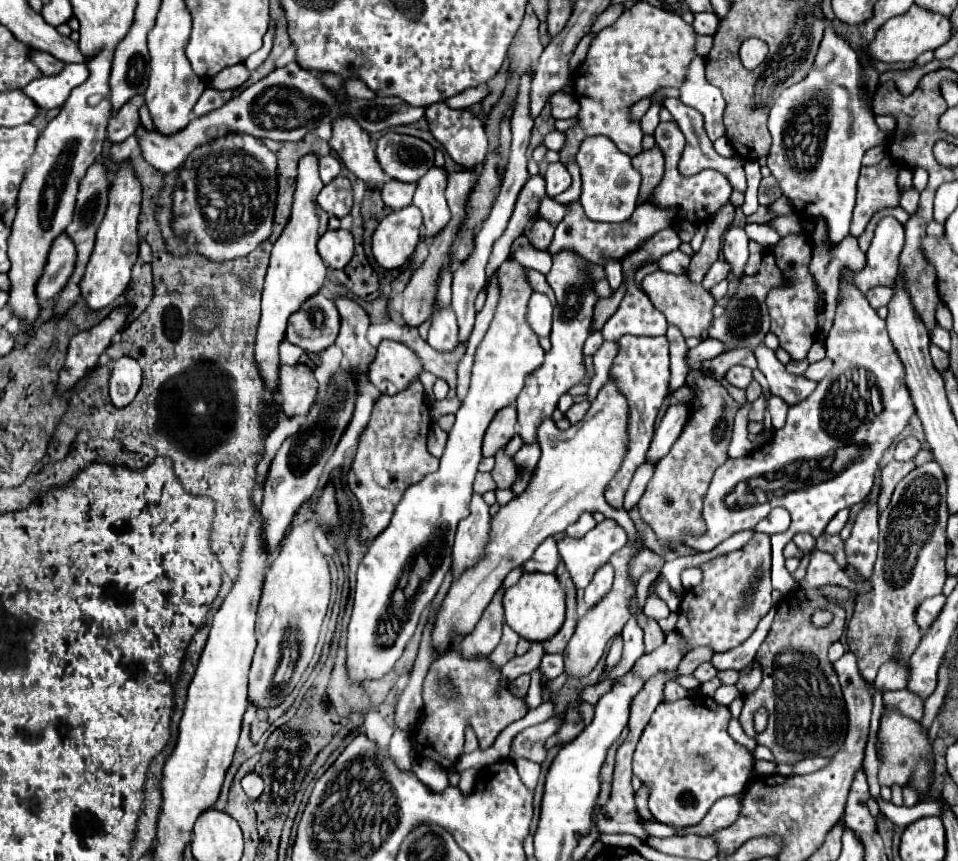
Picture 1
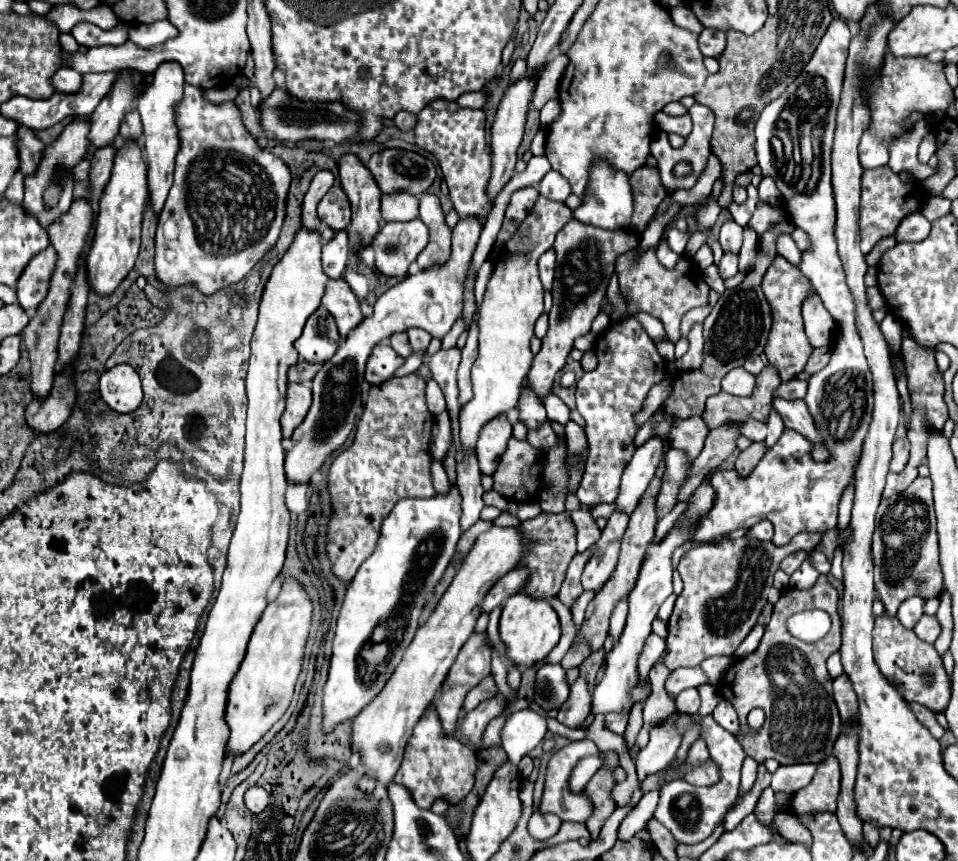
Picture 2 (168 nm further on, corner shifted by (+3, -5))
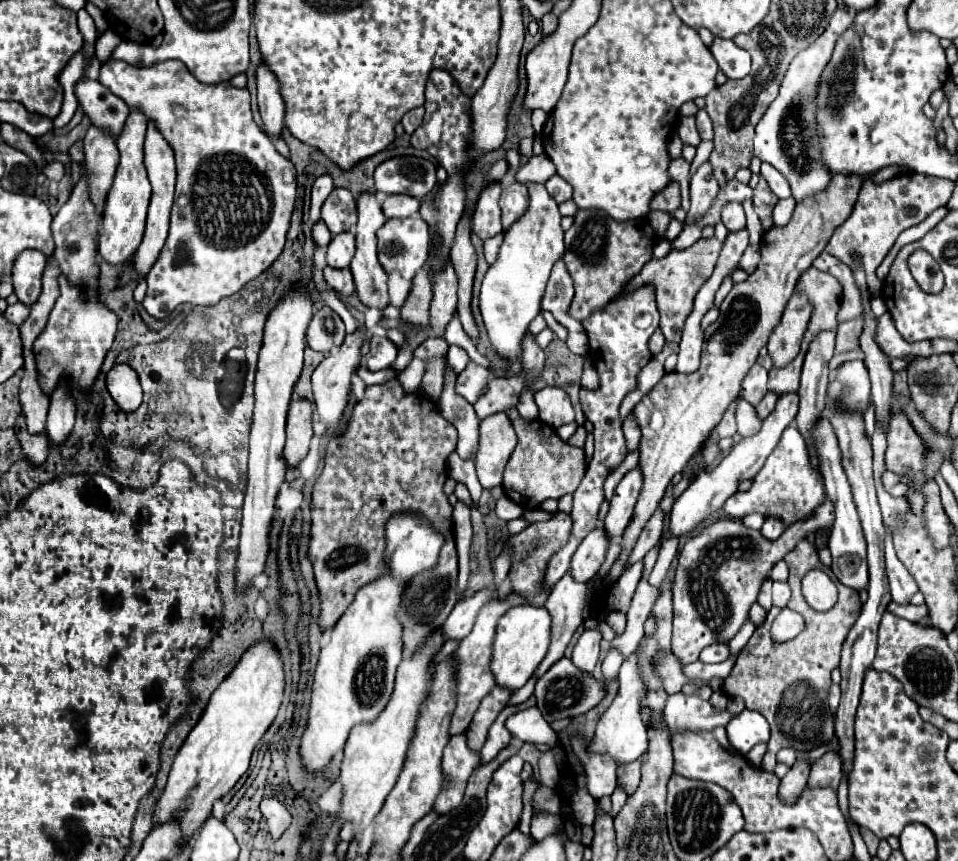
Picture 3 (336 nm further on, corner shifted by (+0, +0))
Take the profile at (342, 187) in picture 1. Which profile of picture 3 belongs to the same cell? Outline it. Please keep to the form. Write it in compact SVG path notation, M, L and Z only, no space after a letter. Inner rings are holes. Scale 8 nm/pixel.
M333 188L321 208L321 218L333 236L347 232L357 222L357 206L353 194L347 188Z

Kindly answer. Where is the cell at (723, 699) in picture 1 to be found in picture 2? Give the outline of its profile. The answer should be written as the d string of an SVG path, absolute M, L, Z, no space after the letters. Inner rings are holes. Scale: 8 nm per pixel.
M720 701L712 713L712 717L716 719L716 723L720 723L720 727L724 727L726 731L730 731L732 735L738 735L740 733L740 721L738 721L738 715L736 711L732 709L732 705L728 701Z

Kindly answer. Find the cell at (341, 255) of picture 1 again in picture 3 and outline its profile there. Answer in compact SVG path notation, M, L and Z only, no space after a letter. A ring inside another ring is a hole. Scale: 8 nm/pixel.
M341 232L333 236L327 248L327 266L331 268L349 268L349 262L355 254L355 234Z

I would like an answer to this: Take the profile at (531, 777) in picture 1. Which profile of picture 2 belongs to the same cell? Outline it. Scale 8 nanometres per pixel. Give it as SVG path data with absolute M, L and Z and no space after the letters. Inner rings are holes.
M522 709L512 713L502 729L502 747L508 753L508 761L514 765L520 763L524 755L528 755L546 735L546 719L532 709Z

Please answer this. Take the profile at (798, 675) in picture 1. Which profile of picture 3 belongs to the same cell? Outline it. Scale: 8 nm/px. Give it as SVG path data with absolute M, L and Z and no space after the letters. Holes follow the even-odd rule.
M799 542L795 550L791 550L785 556L785 562L789 566L789 586L791 586L791 600L789 608L795 612L801 612L805 618L805 630L787 642L775 642L771 640L771 622L779 614L779 608L769 610L767 620L763 626L759 626L753 634L753 638L747 642L747 646L739 652L735 666L731 674L725 678L725 692L727 696L735 698L741 696L745 700L747 710L755 710L763 714L771 726L771 740L767 742L767 752L763 756L761 770L771 772L775 768L775 754L781 748L793 748L797 752L813 750L817 746L831 748L835 740L835 714L829 710L829 688L831 688L831 670L839 666L841 648L843 642L859 618L861 612L861 600L859 592L837 582L831 568L823 566L817 558L817 548L813 544ZM819 568L829 574L829 578L839 588L839 600L829 612L817 612L813 610L803 594L801 594L801 580L803 576Z

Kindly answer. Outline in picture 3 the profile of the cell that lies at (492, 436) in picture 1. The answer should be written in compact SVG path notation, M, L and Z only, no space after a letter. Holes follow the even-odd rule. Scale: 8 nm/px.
M497 412L481 420L481 442L475 460L479 482L485 490L501 486L503 468L517 444L513 424L505 412Z

